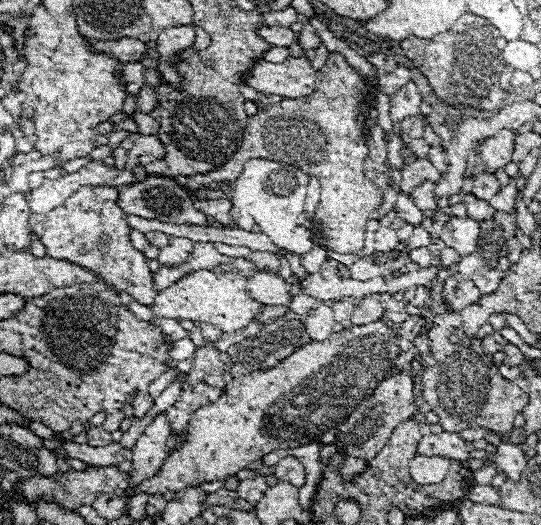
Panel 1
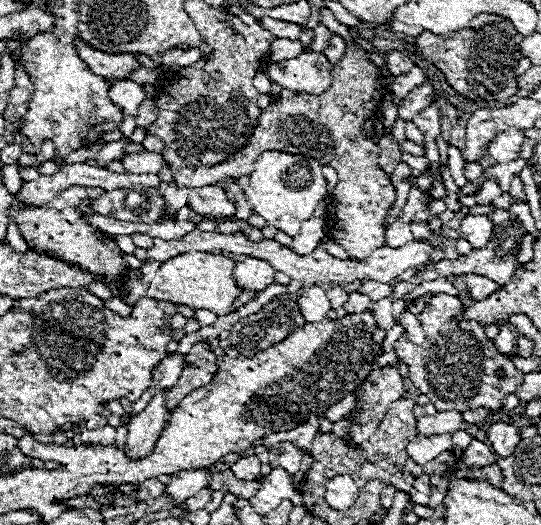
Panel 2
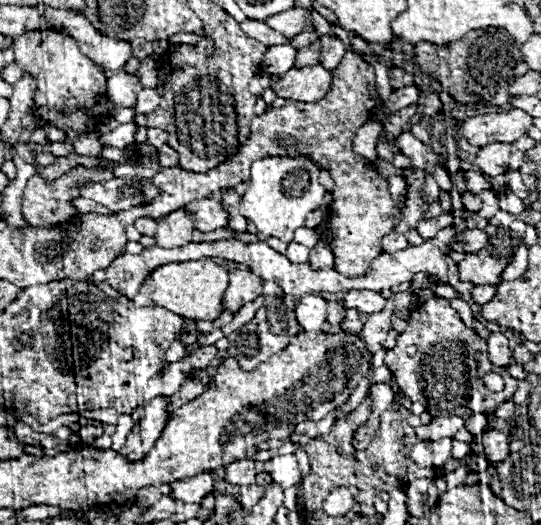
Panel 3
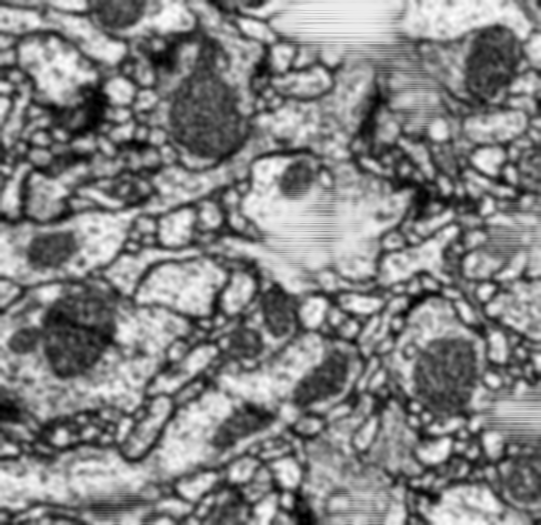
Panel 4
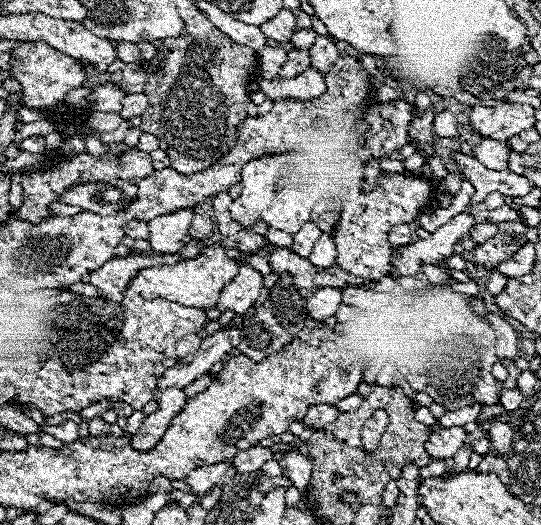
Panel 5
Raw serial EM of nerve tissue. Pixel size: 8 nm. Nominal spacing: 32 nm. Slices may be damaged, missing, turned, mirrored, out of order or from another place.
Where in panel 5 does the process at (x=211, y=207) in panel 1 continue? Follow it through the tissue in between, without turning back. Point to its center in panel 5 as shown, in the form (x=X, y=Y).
(x=203, y=226)

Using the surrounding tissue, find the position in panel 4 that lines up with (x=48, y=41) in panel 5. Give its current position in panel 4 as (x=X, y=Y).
(x=57, y=35)

